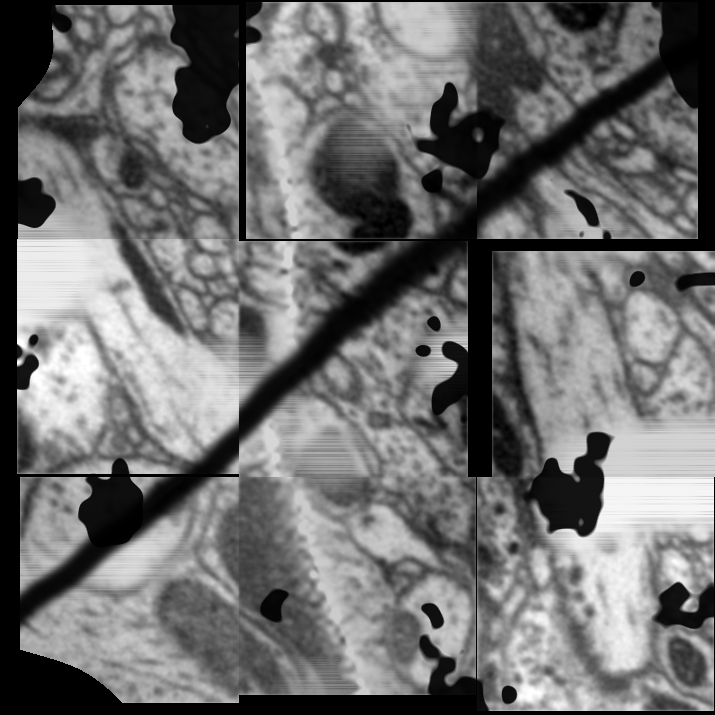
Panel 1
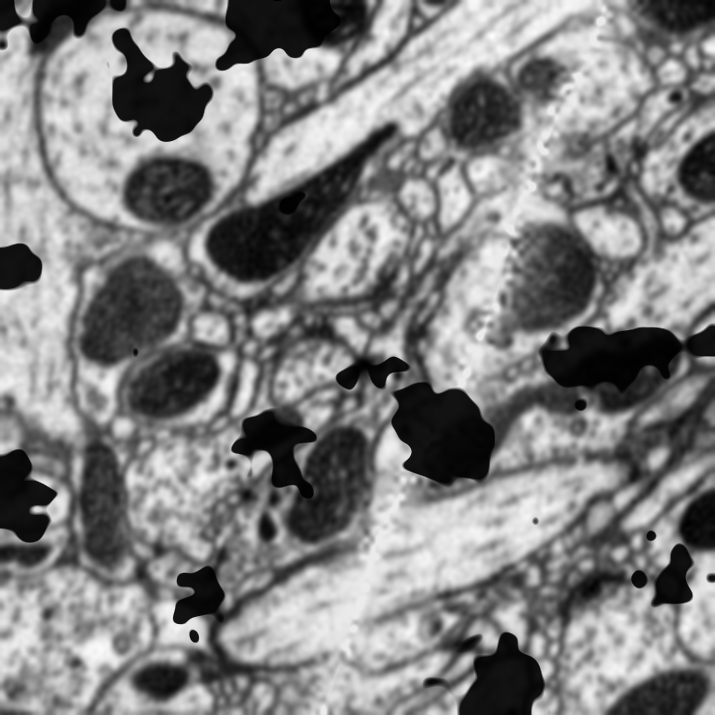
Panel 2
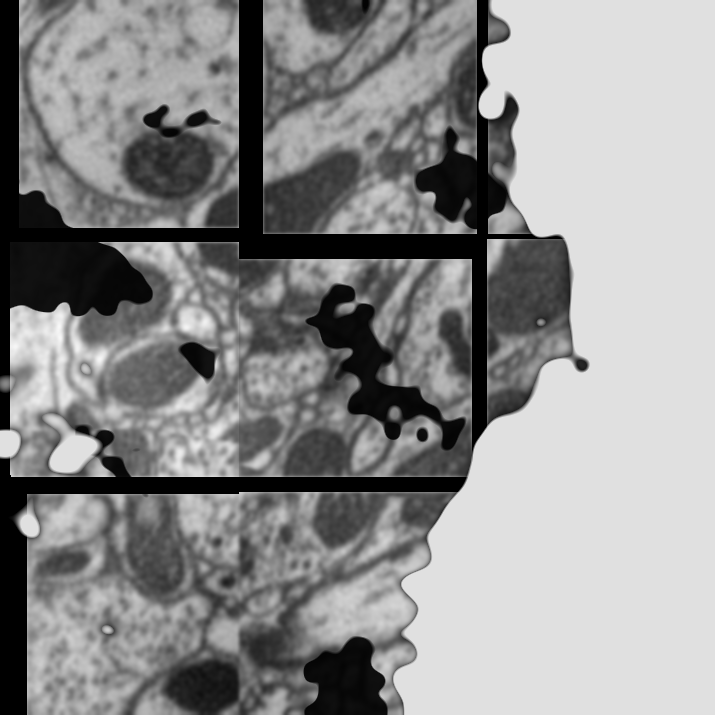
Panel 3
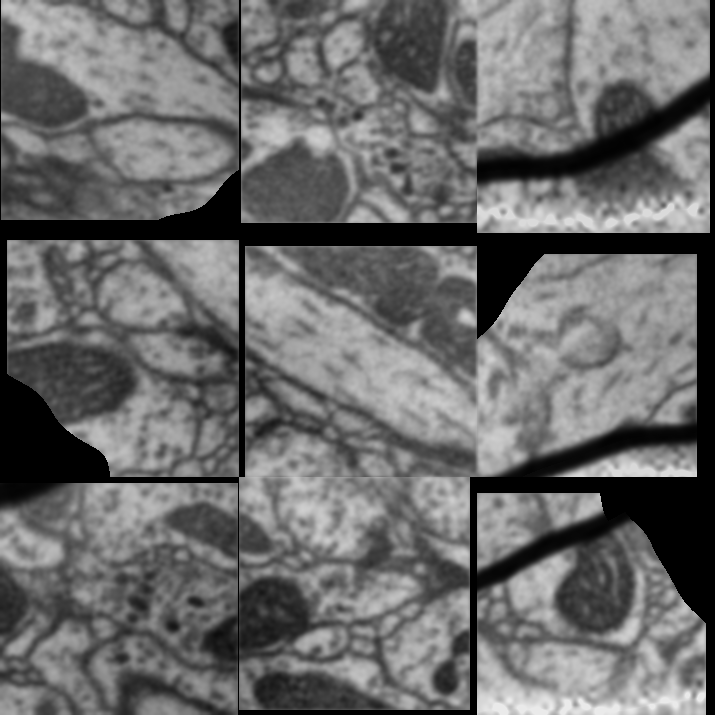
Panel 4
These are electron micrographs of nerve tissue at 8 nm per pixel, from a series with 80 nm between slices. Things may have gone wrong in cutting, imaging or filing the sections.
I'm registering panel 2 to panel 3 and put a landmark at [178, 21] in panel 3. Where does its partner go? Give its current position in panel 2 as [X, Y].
[176, 45]

